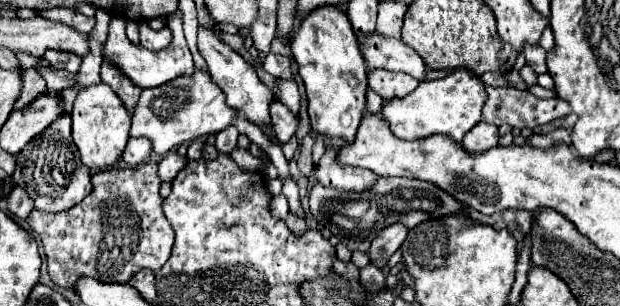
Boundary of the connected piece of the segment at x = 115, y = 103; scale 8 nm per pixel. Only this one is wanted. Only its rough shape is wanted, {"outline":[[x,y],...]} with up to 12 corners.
{"outline":[[106,84],[82,88],[72,138],[90,170],[112,168],[130,114]]}

